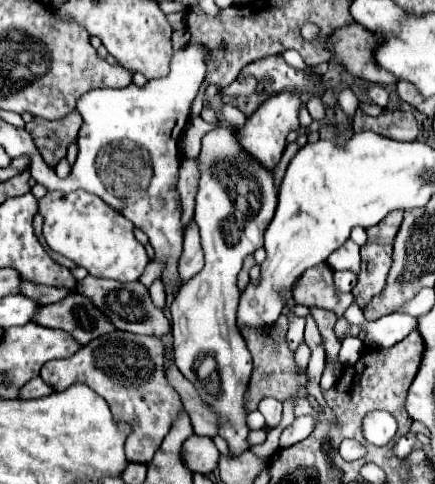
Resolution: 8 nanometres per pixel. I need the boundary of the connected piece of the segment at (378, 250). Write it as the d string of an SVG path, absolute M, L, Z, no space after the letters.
M393 211L389 219L383 219L377 227L371 227L367 231L369 239L361 247L361 273L359 283L353 289L353 295L359 301L359 307L363 309L365 303L373 295L379 295L385 287L385 279L391 267L391 251L393 251L393 235L397 233L397 227L401 225L403 213Z

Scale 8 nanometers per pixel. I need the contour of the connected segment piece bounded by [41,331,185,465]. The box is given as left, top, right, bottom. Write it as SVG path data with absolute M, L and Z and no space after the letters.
M113 331L93 343L83 345L75 355L67 359L47 361L41 369L41 379L55 391L65 391L73 383L87 383L95 393L107 399L117 421L125 421L133 427L127 439L127 459L131 463L149 465L155 451L161 447L173 421L185 411L177 391L165 377L165 347L161 339L135 335L129 331Z

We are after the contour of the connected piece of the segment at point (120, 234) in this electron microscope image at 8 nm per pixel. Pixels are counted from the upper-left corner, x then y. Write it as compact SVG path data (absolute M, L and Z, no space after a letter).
M53 191L39 199L39 213L43 215L43 235L51 251L71 259L77 267L85 267L93 277L129 283L137 281L149 263L145 247L133 235L133 223L97 195Z

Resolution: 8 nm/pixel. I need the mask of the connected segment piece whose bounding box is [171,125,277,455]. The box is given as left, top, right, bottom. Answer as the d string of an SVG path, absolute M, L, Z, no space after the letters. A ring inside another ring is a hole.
M219 125L217 129L209 131L207 133L207 145L201 147L201 153L197 157L199 161L199 191L197 191L197 205L195 205L195 223L201 231L201 247L203 247L203 253L205 253L205 267L199 275L195 275L191 281L183 283L175 295L175 301L171 303L171 315L173 315L173 337L175 337L175 343L173 343L173 349L175 349L175 365L177 369L191 381L197 385L197 391L199 395L219 413L219 421L221 421L221 431L219 435L227 439L231 451L235 455L241 455L243 451L249 449L247 445L247 433L249 433L249 427L245 423L245 417L247 417L247 411L243 409L243 393L245 393L245 387L249 383L249 375L251 375L251 369L253 369L253 363L251 363L251 355L245 347L245 341L241 339L241 333L237 329L237 305L239 305L239 289L237 289L237 275L243 267L243 259L257 251L259 247L263 247L263 233L267 229L267 225L271 223L273 215L275 215L275 207L277 207L277 187L275 187L275 179L273 179L273 171L261 167L261 165L255 165L255 171L259 175L255 175L257 183L259 183L259 189L261 189L261 209L255 217L251 219L245 219L239 227L239 241L235 245L229 245L225 241L225 235L223 235L223 221L233 217L235 215L235 203L229 195L229 189L221 183L219 177L213 175L213 165L215 165L215 159L219 159L219 155L227 155L227 157L249 157L245 153L245 149L239 145L239 139L237 139L237 133L225 125ZM205 353L205 355L213 355L215 361L217 361L217 373L219 373L219 379L221 379L221 391L217 395L209 393L201 381L197 379L197 373L195 373L195 361L197 357Z

